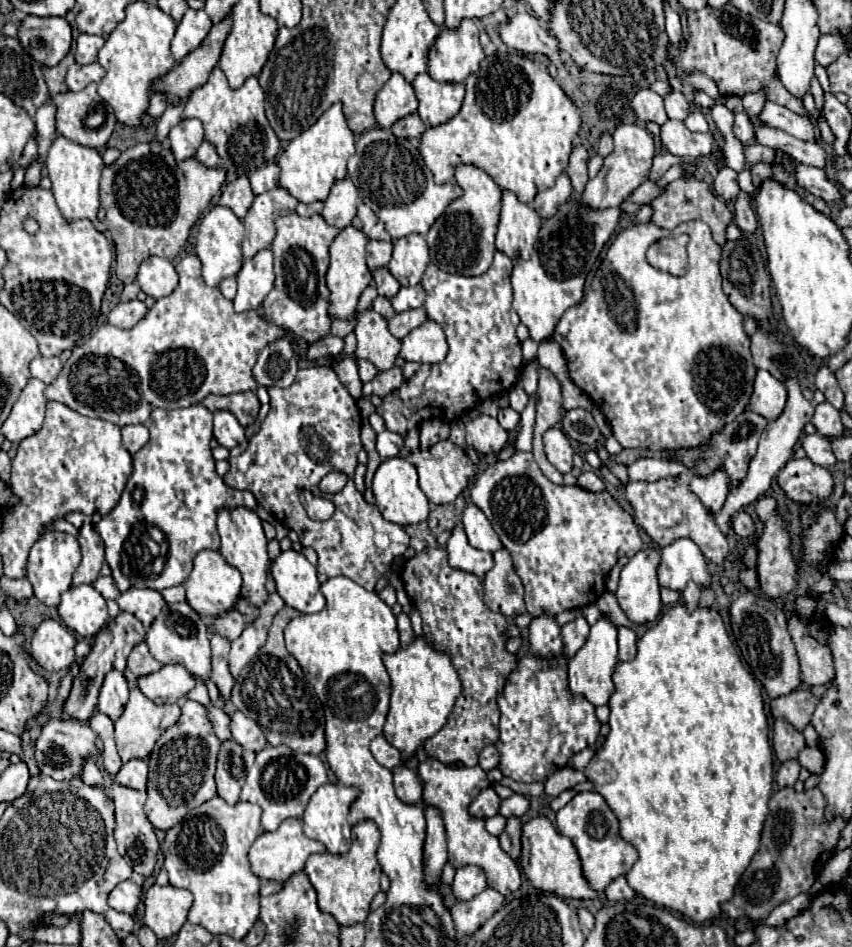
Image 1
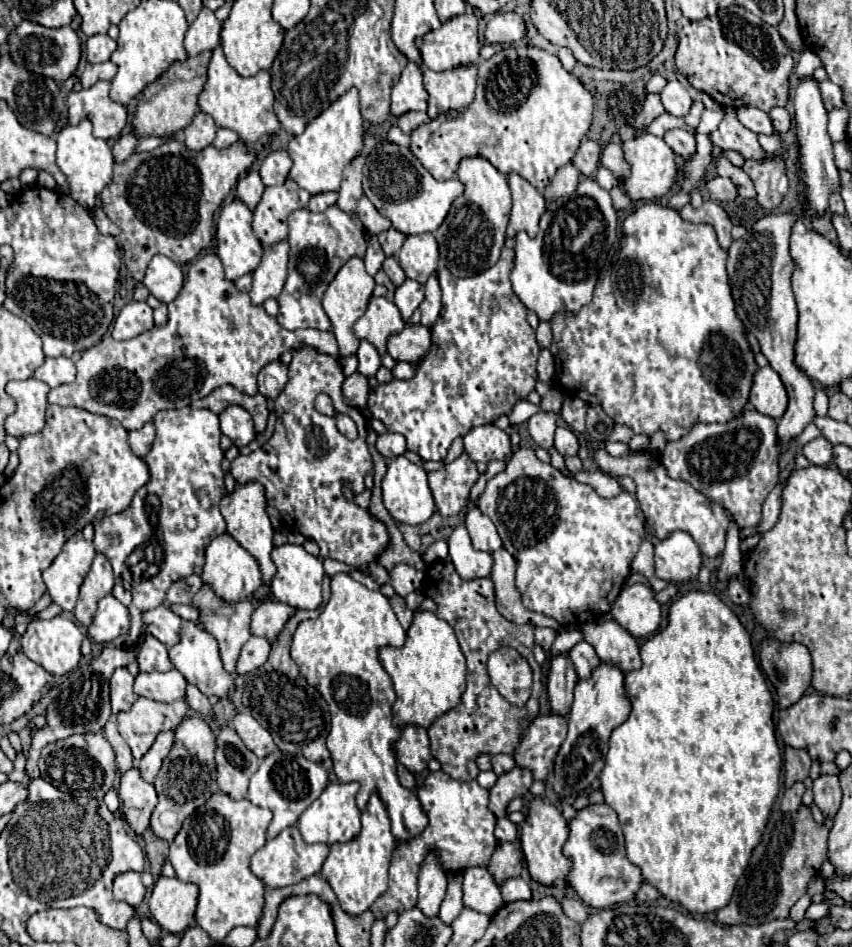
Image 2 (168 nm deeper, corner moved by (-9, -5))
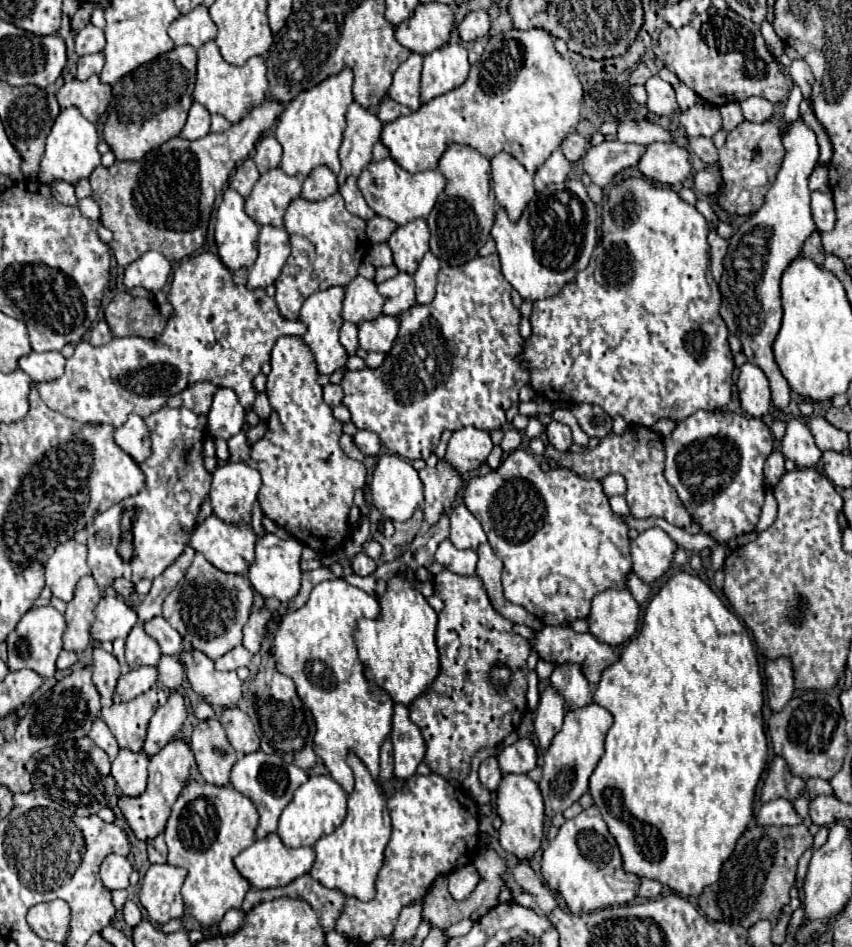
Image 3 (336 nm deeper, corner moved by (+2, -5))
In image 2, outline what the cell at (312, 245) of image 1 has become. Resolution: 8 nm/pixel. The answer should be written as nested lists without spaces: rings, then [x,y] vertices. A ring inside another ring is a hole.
[[[336,205],[328,207],[322,213],[312,213],[308,209],[296,209],[288,217],[288,243],[290,243],[290,265],[288,279],[278,295],[280,313],[278,323],[284,329],[322,329],[330,331],[330,319],[322,309],[322,295],[340,267],[352,257],[364,257],[366,253],[366,235],[364,225],[356,215],[340,211]]]

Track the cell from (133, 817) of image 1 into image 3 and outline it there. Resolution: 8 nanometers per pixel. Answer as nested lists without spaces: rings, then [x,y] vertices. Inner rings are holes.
[[[121,749],[111,765],[111,775],[117,781],[121,797],[137,797],[147,787],[149,759],[143,753],[131,753]]]

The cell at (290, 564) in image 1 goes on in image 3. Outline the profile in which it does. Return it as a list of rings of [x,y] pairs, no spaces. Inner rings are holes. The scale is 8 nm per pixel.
[[[265,533],[261,539],[257,539],[255,545],[255,563],[249,569],[249,581],[257,593],[263,597],[275,597],[281,603],[289,603],[301,589],[301,551],[303,545],[297,539],[279,539],[273,533]]]

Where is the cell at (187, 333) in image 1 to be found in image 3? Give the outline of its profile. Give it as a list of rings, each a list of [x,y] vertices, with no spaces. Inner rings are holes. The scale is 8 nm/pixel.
[[[209,251],[189,257],[175,269],[167,301],[173,305],[173,313],[157,339],[113,337],[111,343],[101,347],[95,347],[89,341],[81,341],[75,347],[73,357],[67,359],[63,377],[37,385],[43,403],[49,409],[55,409],[81,423],[109,423],[113,427],[121,427],[127,415],[135,413],[139,417],[147,417],[149,413],[161,409],[169,397],[185,391],[189,383],[211,381],[217,387],[227,385],[233,389],[239,403],[249,409],[255,401],[251,385],[253,377],[261,373],[261,367],[269,361],[275,341],[283,335],[303,337],[307,331],[301,321],[281,319],[273,297],[269,297],[265,289],[249,291],[247,287],[237,287],[231,281],[231,271],[221,263],[219,255]]]

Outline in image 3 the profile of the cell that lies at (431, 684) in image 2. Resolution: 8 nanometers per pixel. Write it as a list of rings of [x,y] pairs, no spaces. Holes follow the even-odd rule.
[[[407,573],[405,577],[395,577],[389,581],[389,589],[379,597],[381,617],[375,621],[359,619],[355,635],[367,681],[385,691],[393,703],[403,705],[411,705],[417,697],[421,697],[441,673],[439,649],[435,641],[437,613],[431,609],[425,597],[413,589],[415,581],[411,577],[413,575]]]

